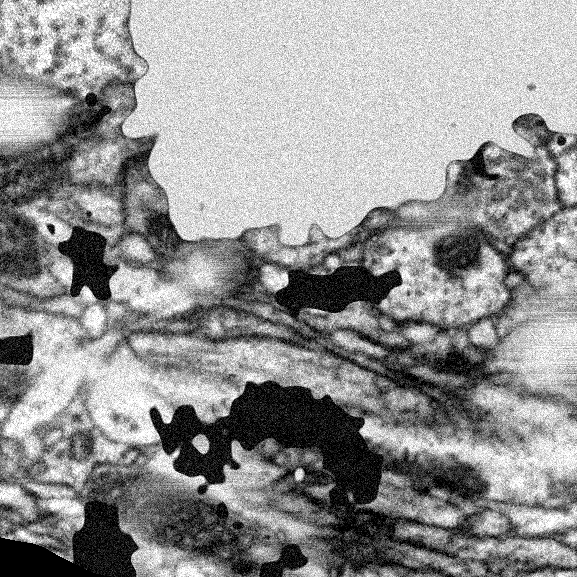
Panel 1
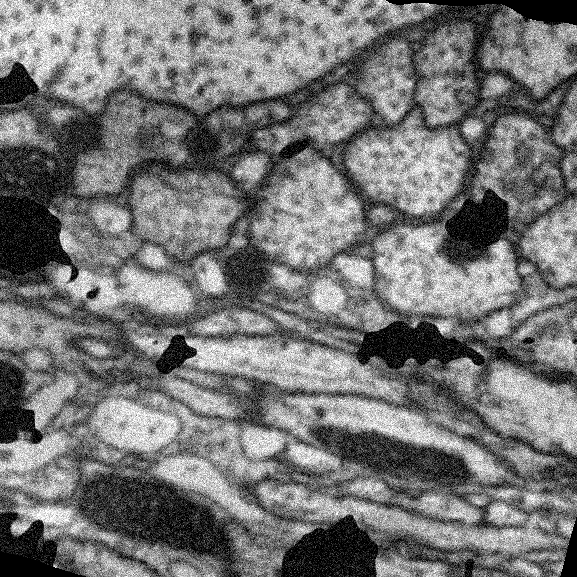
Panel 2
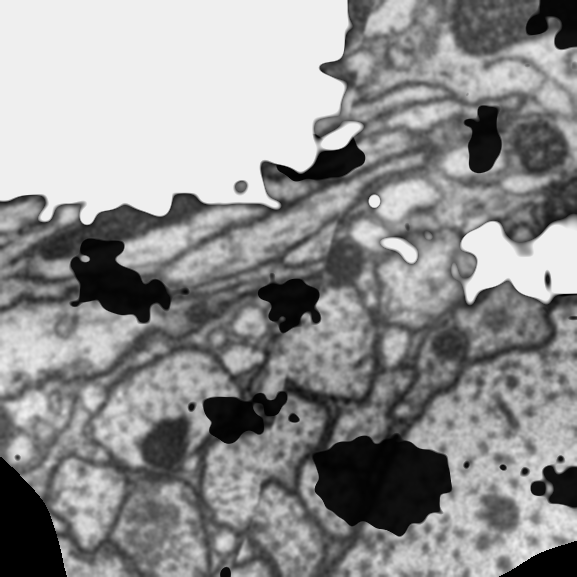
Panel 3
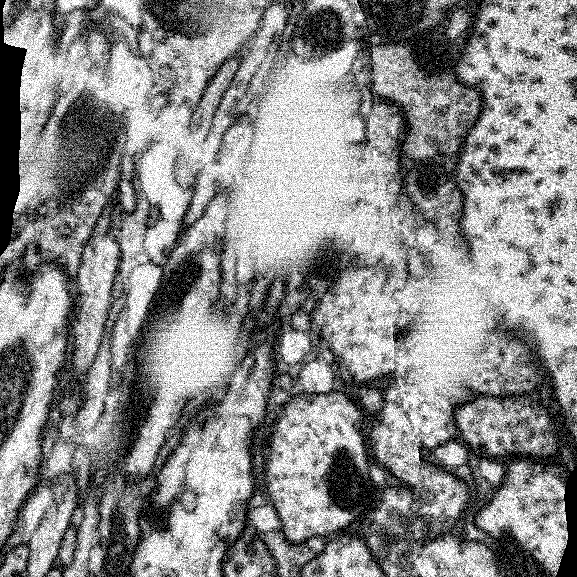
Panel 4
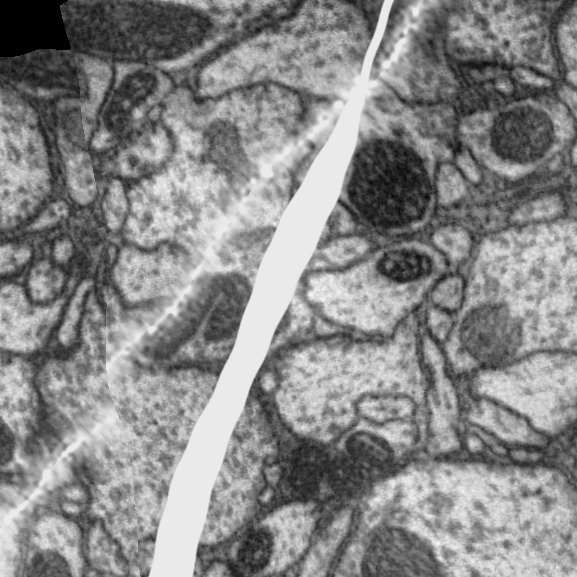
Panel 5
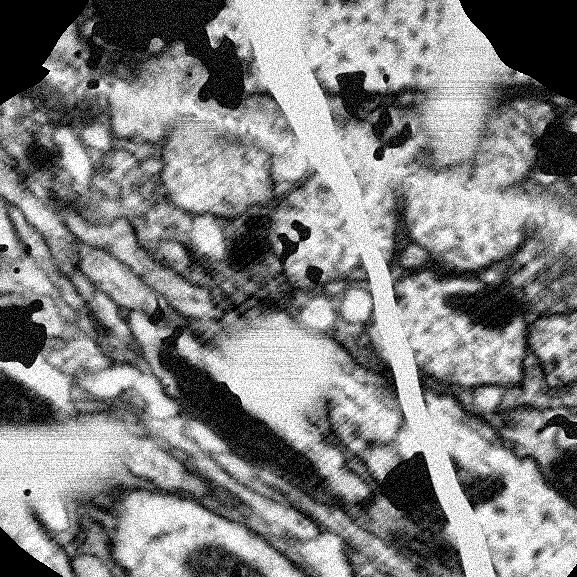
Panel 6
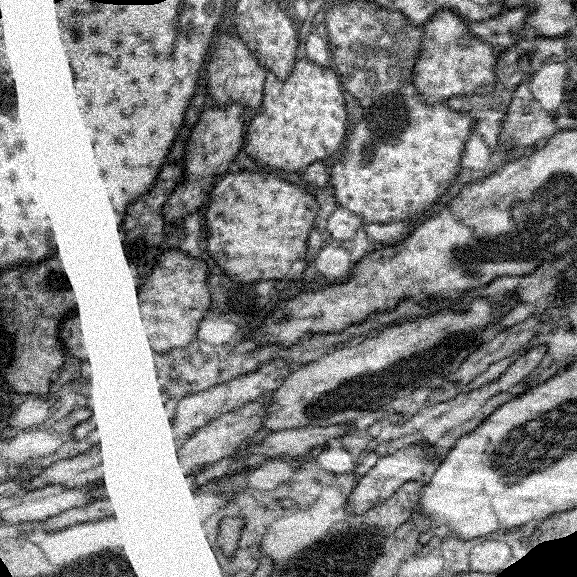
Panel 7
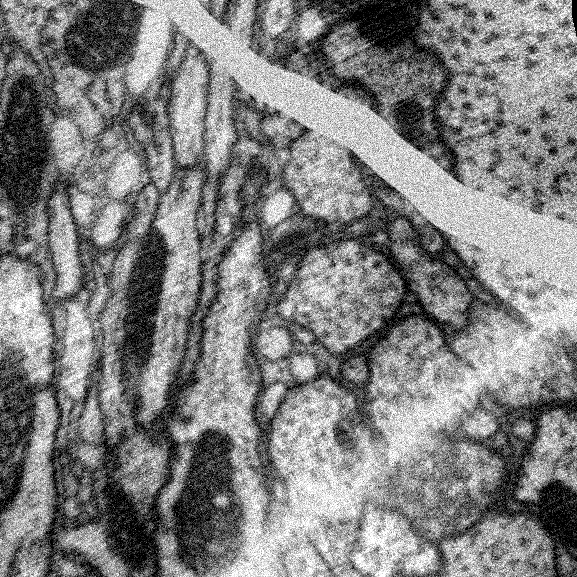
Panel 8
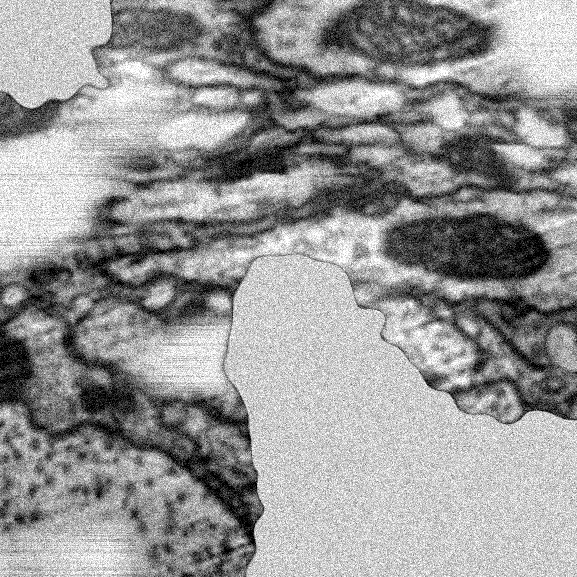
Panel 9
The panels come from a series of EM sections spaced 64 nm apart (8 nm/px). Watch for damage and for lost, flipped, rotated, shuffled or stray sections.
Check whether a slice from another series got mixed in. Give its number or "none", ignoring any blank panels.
5

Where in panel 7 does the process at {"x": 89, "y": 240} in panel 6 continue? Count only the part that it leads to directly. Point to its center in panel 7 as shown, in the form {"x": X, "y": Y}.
{"x": 195, "y": 411}

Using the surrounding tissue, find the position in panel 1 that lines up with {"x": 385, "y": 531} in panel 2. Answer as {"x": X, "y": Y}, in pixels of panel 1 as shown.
{"x": 387, "y": 537}

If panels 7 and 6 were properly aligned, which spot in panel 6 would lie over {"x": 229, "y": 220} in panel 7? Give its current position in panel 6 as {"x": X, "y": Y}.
{"x": 318, "y": 198}

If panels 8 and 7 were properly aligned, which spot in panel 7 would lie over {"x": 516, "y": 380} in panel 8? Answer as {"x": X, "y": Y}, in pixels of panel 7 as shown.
{"x": 274, "y": 40}

